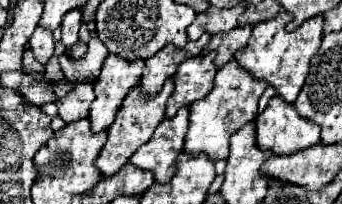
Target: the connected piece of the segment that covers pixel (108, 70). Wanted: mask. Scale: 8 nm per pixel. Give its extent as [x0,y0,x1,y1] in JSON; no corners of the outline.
[89,54,141,132]

